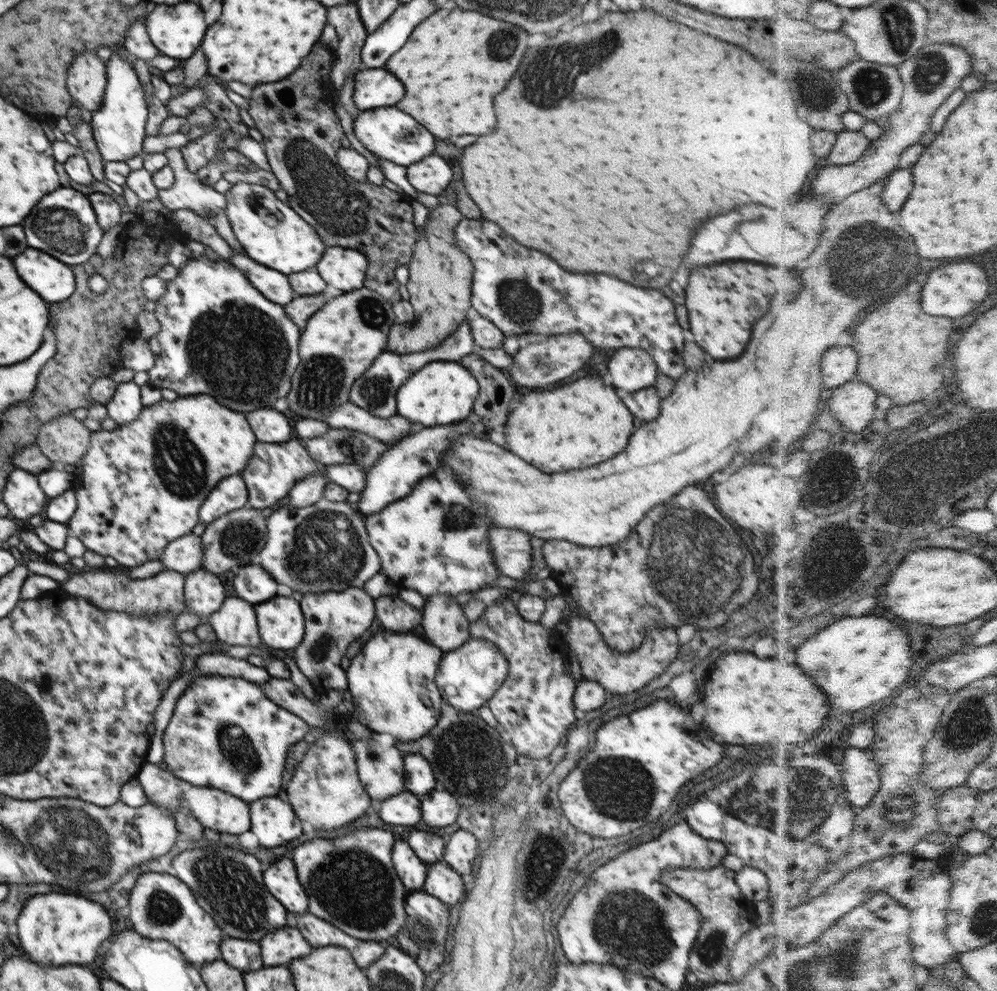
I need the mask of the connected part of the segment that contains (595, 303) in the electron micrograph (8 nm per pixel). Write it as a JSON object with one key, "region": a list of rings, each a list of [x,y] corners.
{"region":[[[464,218],[455,226],[456,248],[462,249],[473,262],[474,274],[471,288],[471,306],[478,314],[495,324],[506,335],[568,334],[579,332],[594,346],[600,348],[643,348],[653,356],[662,372],[674,380],[683,378],[686,367],[682,360],[684,332],[676,322],[674,304],[658,290],[644,290],[630,286],[606,274],[574,274],[560,268],[550,256],[524,248],[506,236],[494,222]]]}

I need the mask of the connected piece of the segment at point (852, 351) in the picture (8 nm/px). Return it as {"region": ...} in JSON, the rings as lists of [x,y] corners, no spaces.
{"region":[[[854,346],[832,347],[824,358],[824,382],[830,390],[859,379],[860,354]]]}

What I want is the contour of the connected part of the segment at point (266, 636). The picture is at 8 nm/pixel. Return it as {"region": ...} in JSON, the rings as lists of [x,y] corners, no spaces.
{"region":[[[277,595],[254,605],[259,635],[271,649],[295,650],[305,633],[305,617],[300,604]]]}

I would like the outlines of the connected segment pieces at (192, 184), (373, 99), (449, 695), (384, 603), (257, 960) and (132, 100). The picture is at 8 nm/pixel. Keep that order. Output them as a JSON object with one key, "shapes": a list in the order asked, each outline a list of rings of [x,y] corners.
{"shapes":[[[[170,148],[164,152],[167,164],[174,171],[174,184],[168,190],[159,190],[160,199],[170,210],[192,210],[210,220],[227,206],[225,195],[206,186],[186,166],[180,150]]],[[[368,68],[356,72],[353,101],[358,110],[394,106],[404,96],[404,86],[386,70]]],[[[470,638],[460,648],[446,653],[440,661],[435,683],[441,697],[457,710],[472,712],[487,704],[508,676],[508,661],[489,640]]],[[[382,596],[374,600],[375,617],[384,630],[407,632],[421,625],[423,610],[416,610],[399,597]]],[[[224,936],[220,950],[221,958],[232,968],[237,968],[243,973],[260,970],[263,967],[259,942]]],[[[116,52],[107,60],[106,72],[107,85],[103,103],[96,113],[92,113],[92,134],[104,162],[122,162],[143,155],[149,116],[146,92],[131,60],[122,58]]]]}

